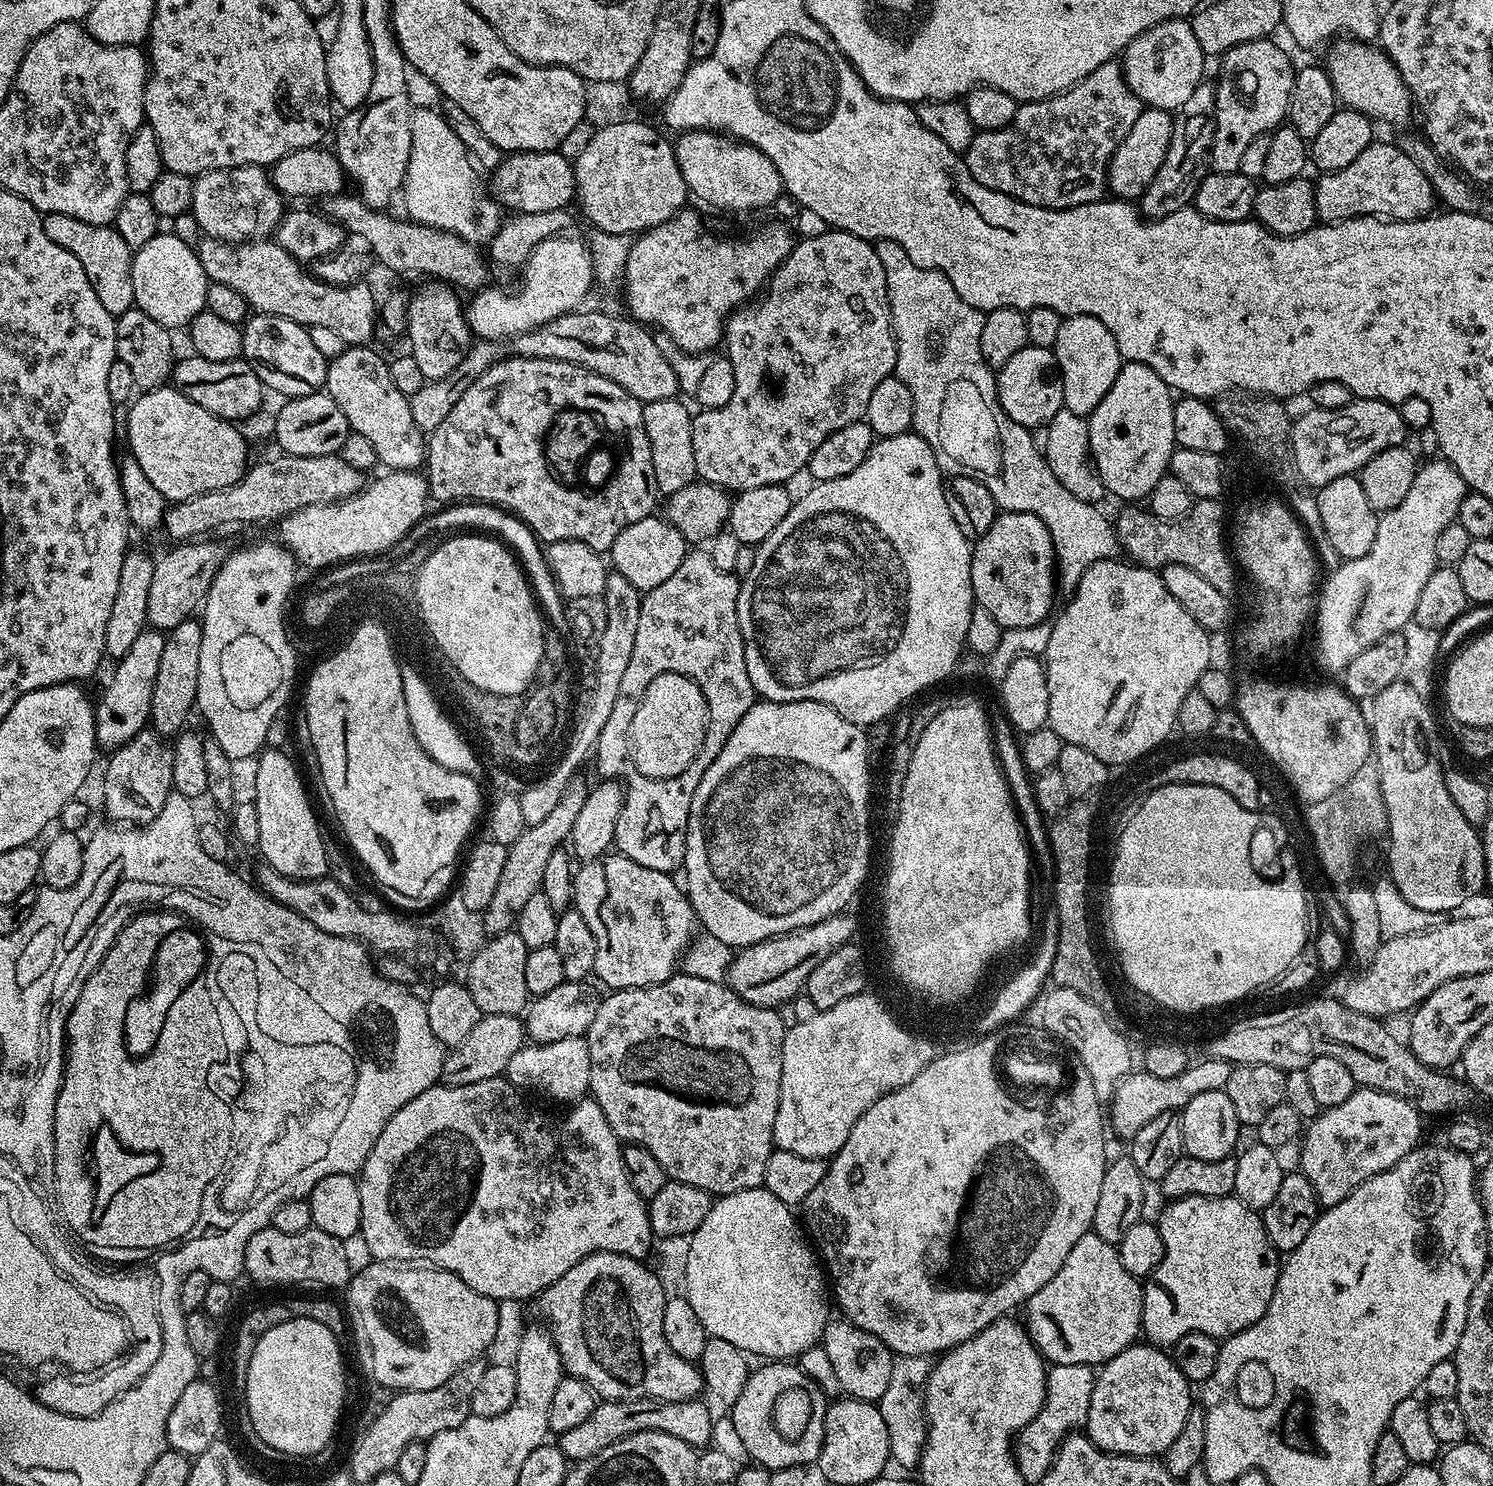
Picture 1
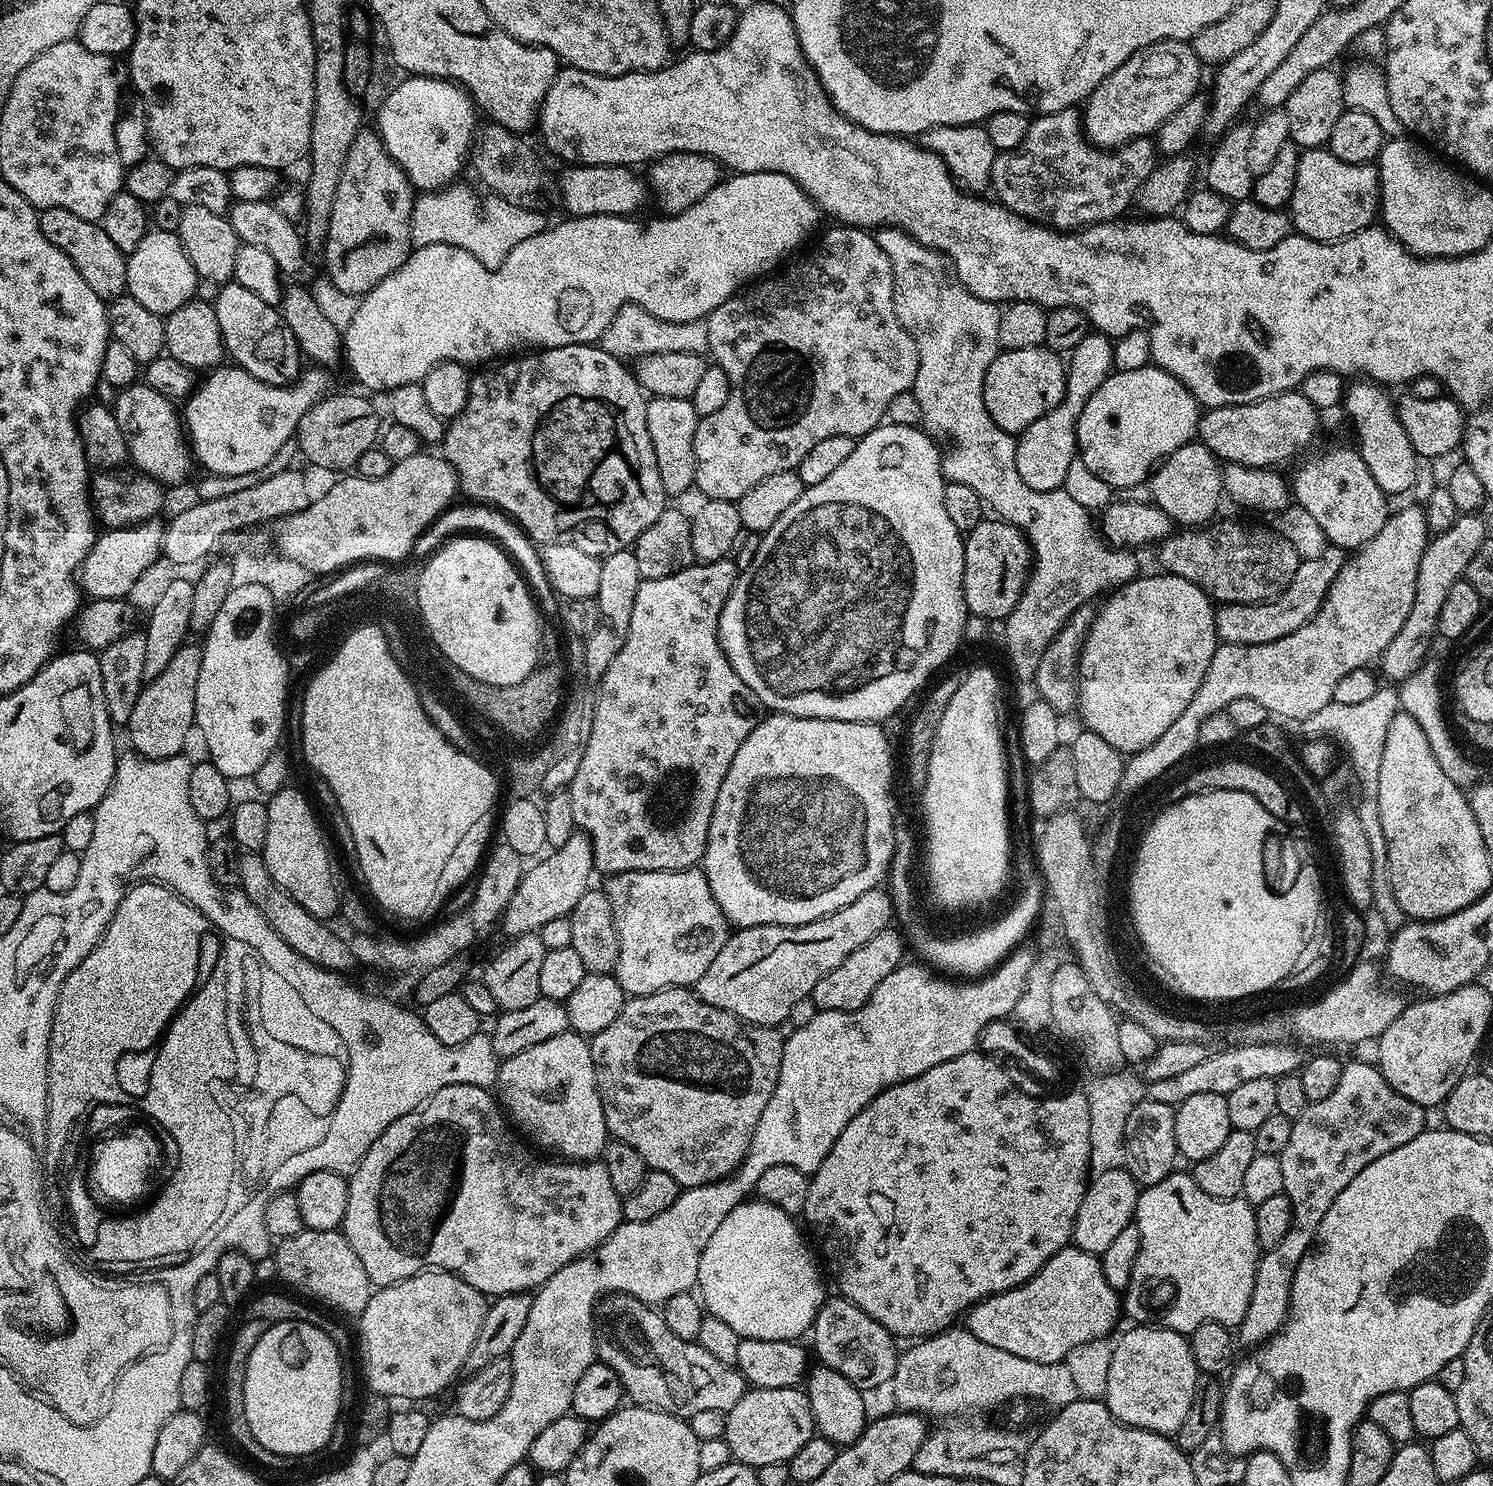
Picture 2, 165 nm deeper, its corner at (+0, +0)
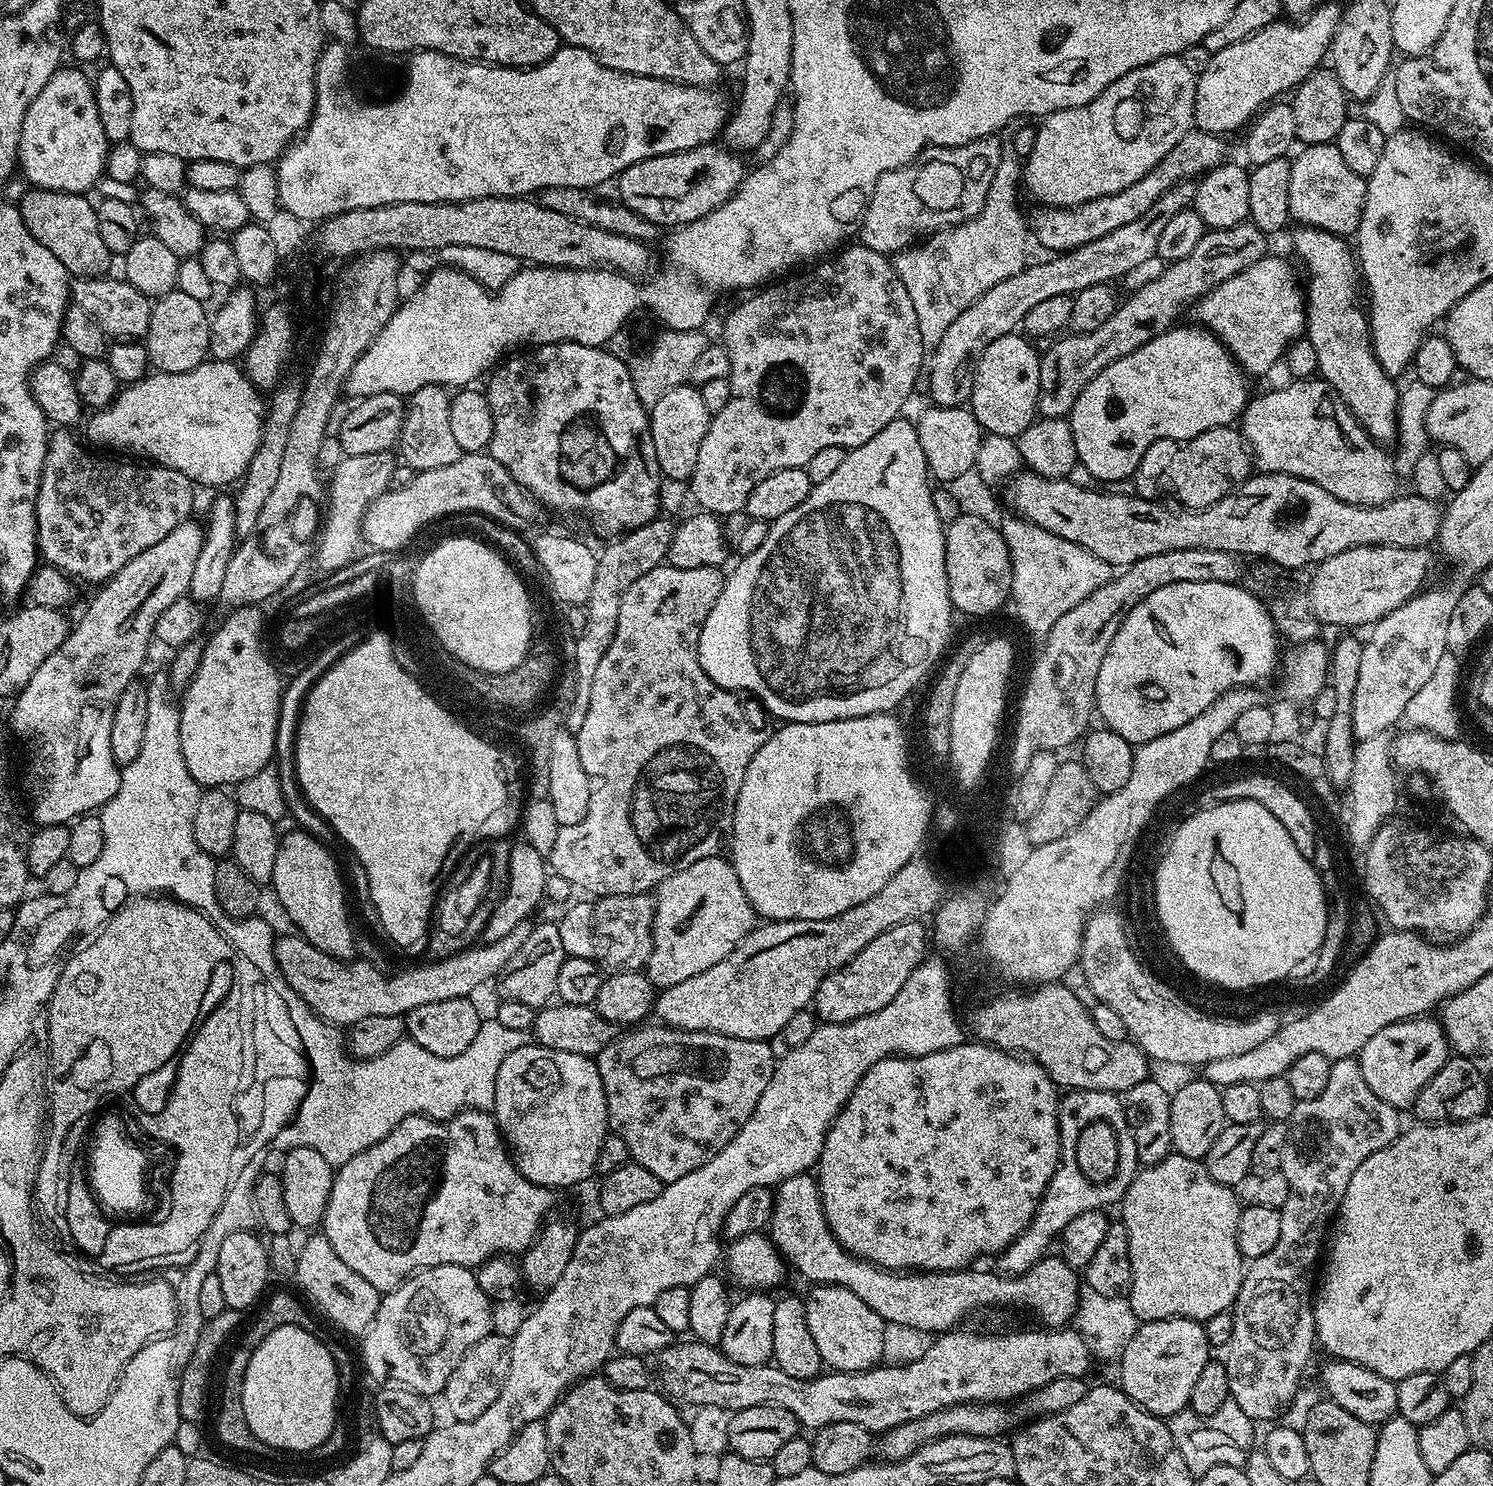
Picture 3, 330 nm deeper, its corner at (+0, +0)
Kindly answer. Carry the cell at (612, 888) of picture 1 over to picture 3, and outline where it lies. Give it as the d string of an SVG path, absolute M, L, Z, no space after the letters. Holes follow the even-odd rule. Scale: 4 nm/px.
M717 854L702 858L694 862L694 866L678 870L678 874L666 878L654 890L656 913L652 923L652 953L646 965L646 975L657 989L678 986L678 982L694 978L694 974L710 970L710 966L722 962L722 958L733 952L742 938L746 938L757 927L758 917L750 906L750 898L746 898L746 890L742 890L742 882L738 882L738 874L734 874L731 863L722 857Z

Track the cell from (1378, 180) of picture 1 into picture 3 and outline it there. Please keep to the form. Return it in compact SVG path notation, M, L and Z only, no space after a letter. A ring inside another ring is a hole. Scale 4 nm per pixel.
M1335 143L1309 144L1299 150L1301 152L1298 153L1299 151L1297 151L1295 153L1292 160L1292 169L1290 170L1289 217L1297 225L1306 228L1317 228L1318 230L1326 230L1335 236L1351 237L1356 233L1362 222L1362 210L1364 209L1366 190L1368 189L1367 179L1354 174L1354 170L1350 170L1350 166L1346 166L1346 161L1342 158L1342 150L1338 150Z

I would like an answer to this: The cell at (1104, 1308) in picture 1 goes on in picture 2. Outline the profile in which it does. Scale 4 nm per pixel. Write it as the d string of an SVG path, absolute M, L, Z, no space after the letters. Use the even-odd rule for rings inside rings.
M1069 1246L1058 1250L1058 1254L1054 1254L1054 1258L1050 1258L1050 1262L1046 1262L1046 1266L1042 1266L1042 1270L1038 1270L1038 1274L1024 1284L972 1305L966 1313L966 1327L974 1338L978 1338L978 1342L986 1342L986 1346L998 1346L998 1350L1006 1350L1006 1354L1014 1354L1018 1358L1030 1358L1030 1362L1058 1364L1064 1362L1070 1350L1080 1343L1105 1339L1121 1316L1121 1297L1117 1289L1106 1282L1100 1258L1081 1248Z

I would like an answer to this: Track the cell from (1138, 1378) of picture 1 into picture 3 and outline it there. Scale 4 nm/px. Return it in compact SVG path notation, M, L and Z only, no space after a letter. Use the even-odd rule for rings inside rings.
M1181 1316L1169 1320L1149 1320L1139 1325L1118 1359L1118 1387L1149 1414L1167 1418L1188 1407L1190 1390L1194 1390L1198 1373L1209 1358L1208 1339L1201 1321Z

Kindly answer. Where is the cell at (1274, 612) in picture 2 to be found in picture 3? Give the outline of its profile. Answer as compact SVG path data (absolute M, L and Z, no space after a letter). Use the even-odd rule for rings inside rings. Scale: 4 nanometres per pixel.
M1385 544L1354 546L1350 550L1342 550L1342 554L1334 554L1334 558L1326 558L1322 563L1315 565L1316 577L1308 588L1306 603L1312 607L1313 614L1324 626L1341 624L1344 630L1356 630L1359 624L1377 624L1382 617L1390 614L1390 610L1398 610L1398 606L1410 602L1410 598L1418 595L1429 583L1428 571L1432 568L1430 553L1428 548L1403 548Z

